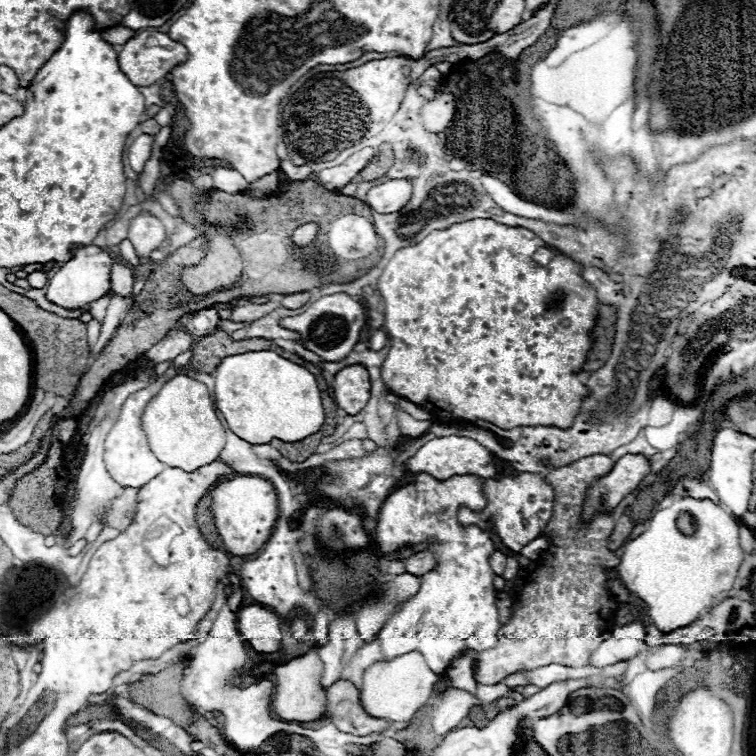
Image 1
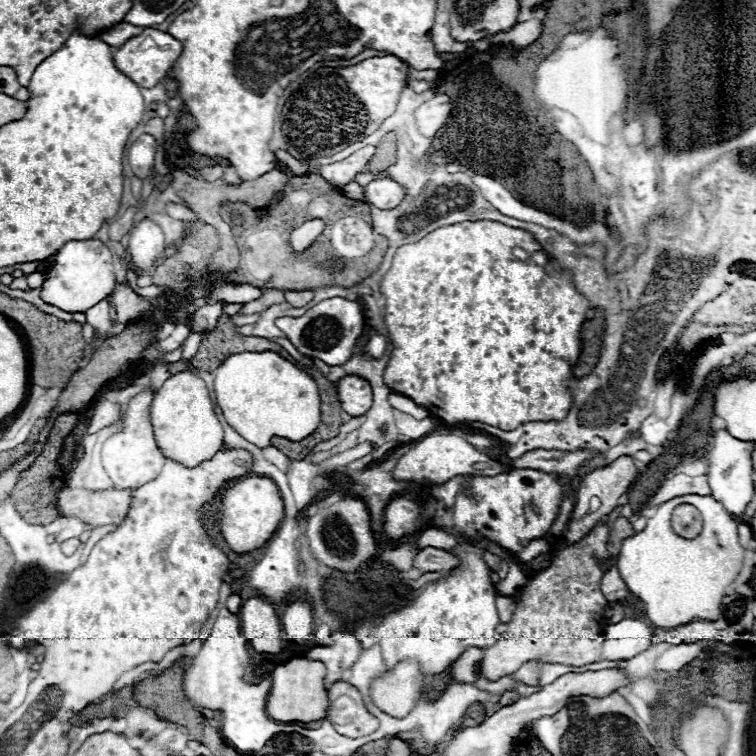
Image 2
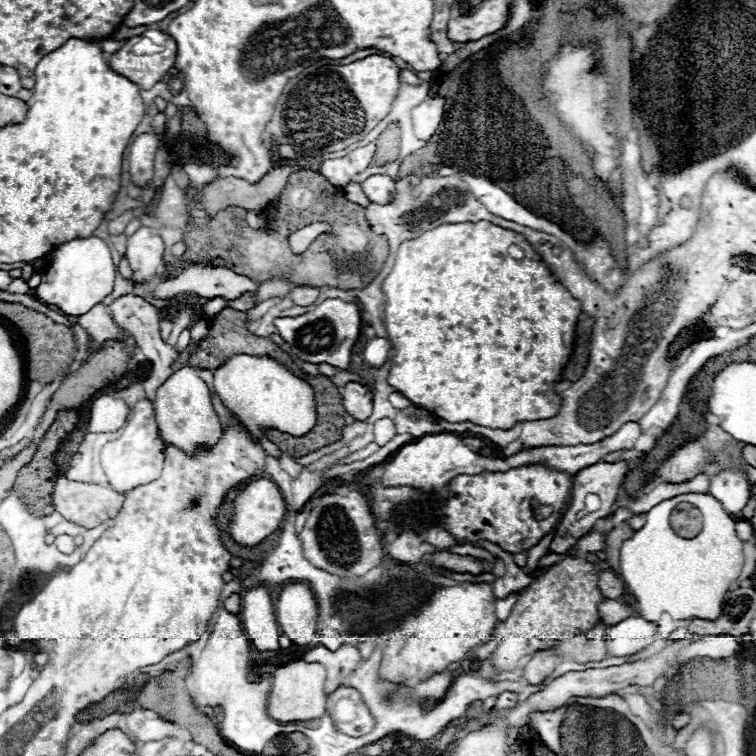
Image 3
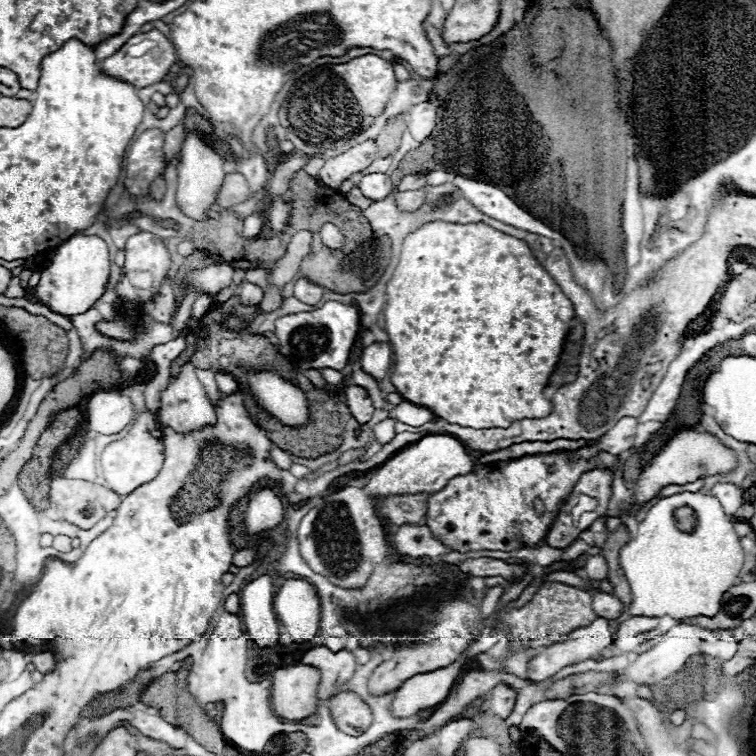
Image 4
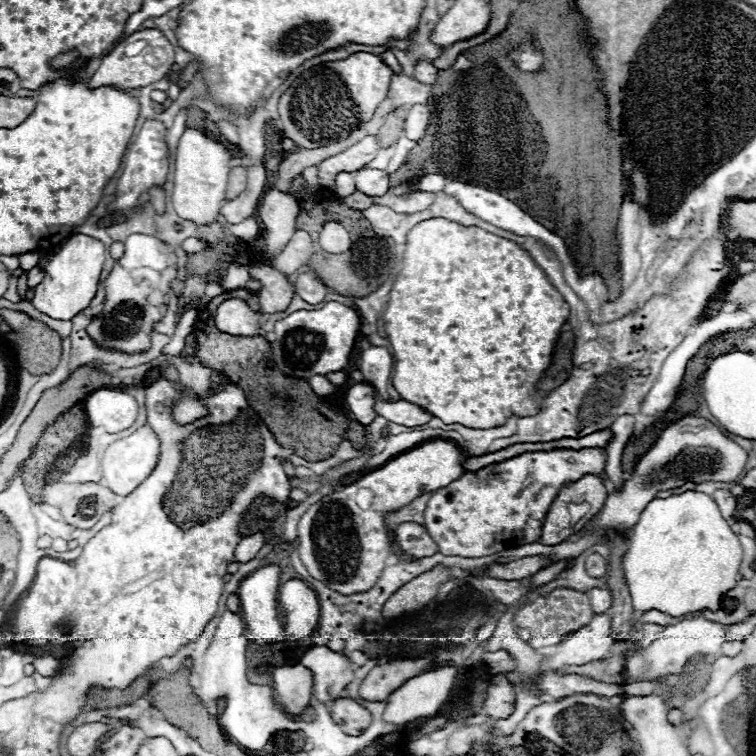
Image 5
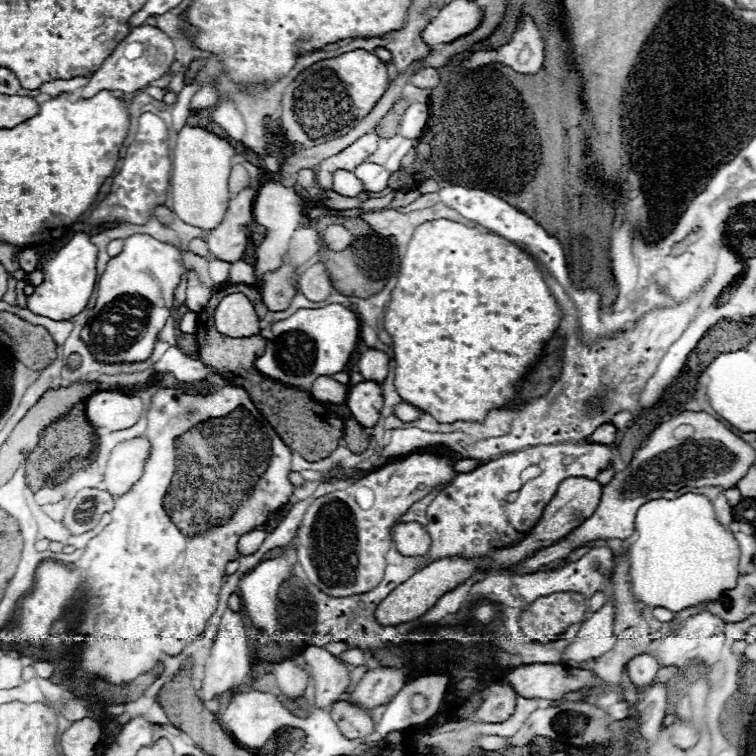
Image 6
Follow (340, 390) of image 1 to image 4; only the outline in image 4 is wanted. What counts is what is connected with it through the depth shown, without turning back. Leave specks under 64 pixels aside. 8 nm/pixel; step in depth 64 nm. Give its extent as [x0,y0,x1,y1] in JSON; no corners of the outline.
[344,386,374,424]

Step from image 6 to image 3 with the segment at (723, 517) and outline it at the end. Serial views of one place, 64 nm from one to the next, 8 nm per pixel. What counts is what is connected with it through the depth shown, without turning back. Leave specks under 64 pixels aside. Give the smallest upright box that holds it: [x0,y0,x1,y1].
[708,470,750,514]

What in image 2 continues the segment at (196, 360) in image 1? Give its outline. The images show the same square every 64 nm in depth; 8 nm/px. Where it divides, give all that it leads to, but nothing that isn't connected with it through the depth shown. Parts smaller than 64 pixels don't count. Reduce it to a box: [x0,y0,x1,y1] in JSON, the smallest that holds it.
[190,314,290,370]

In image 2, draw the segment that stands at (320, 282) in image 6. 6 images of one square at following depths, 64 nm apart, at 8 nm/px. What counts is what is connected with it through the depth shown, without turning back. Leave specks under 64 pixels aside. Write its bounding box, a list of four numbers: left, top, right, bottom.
[286,290,314,308]

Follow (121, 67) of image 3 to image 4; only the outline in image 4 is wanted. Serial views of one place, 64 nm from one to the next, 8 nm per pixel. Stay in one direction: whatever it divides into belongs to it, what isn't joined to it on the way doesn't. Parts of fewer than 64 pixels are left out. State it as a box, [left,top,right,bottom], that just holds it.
[100,30,176,88]

